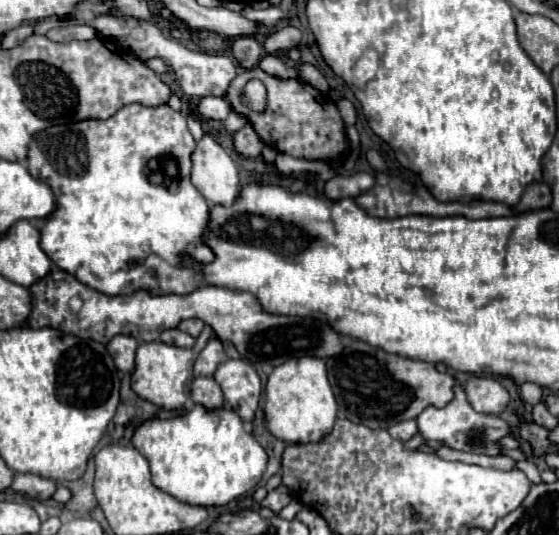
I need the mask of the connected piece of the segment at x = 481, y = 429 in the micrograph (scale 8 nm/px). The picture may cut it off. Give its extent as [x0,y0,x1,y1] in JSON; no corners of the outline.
[417,386,511,456]

